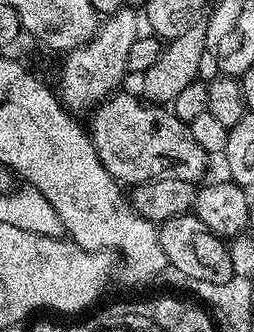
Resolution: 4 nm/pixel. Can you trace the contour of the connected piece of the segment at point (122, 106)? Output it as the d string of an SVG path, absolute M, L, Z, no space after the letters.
M124 91L113 93L91 113L93 116L88 130L103 168L124 186L162 178L199 183L210 158L194 141L191 127L178 119L171 109L143 102L138 96L136 98Z

